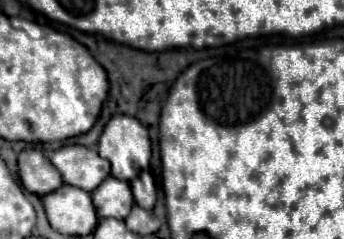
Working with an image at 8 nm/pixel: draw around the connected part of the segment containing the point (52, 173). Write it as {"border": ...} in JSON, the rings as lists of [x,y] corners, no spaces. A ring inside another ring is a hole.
{"border":[[[22,150],[18,156],[18,174],[24,188],[32,194],[44,196],[62,186],[60,172],[40,150]]]}

